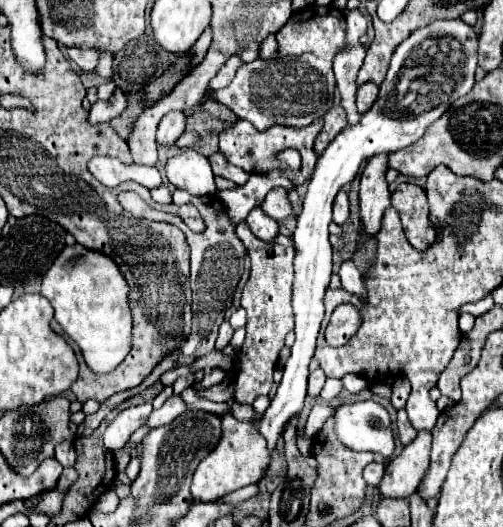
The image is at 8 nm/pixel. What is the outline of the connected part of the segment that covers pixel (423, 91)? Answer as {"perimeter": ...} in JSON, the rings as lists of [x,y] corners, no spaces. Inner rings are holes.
{"perimeter":[[[436,20],[428,26],[414,30],[400,46],[394,50],[388,74],[380,84],[380,94],[374,106],[360,118],[356,126],[346,126],[318,158],[316,170],[308,184],[304,196],[304,210],[298,216],[298,226],[294,232],[294,292],[292,308],[296,318],[296,342],[292,354],[284,366],[284,378],[278,386],[276,396],[272,398],[270,408],[262,414],[258,430],[268,440],[268,448],[276,448],[278,436],[284,432],[286,422],[302,410],[306,398],[308,382],[308,364],[314,356],[316,338],[324,318],[324,294],[332,276],[332,246],[328,242],[328,224],[332,222],[332,202],[340,188],[354,180],[362,162],[376,154],[392,154],[406,146],[412,146],[426,128],[436,122],[456,98],[468,94],[474,86],[474,72],[478,66],[476,60],[478,36],[472,26],[454,20]]]}

